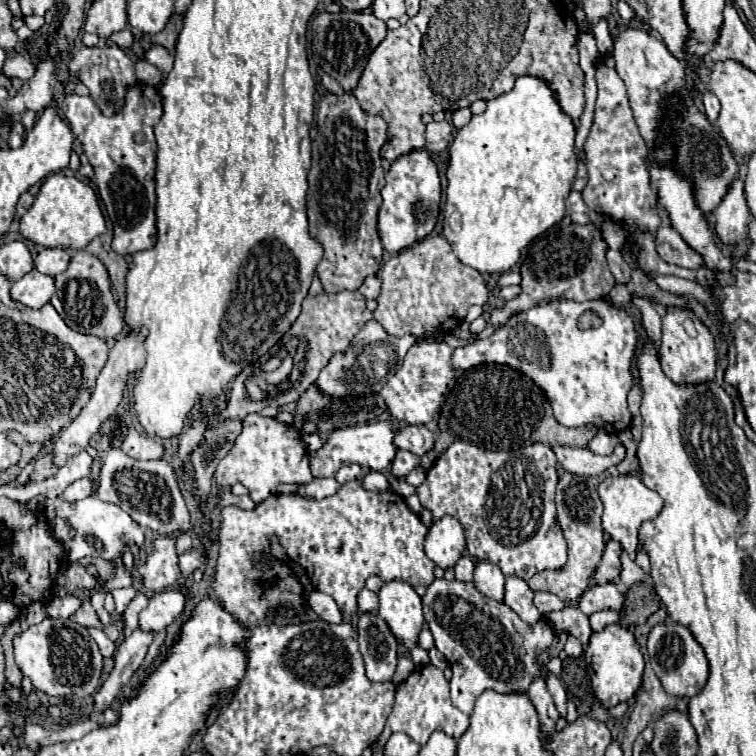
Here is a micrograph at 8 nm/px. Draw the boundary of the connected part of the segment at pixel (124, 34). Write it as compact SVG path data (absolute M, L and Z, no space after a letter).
M126 28L126 30L120 30L120 32L110 34L110 36L108 36L108 40L110 40L112 44L120 46L122 50L128 50L128 48L130 48L130 44L132 44L132 40L134 40L134 34L132 34L132 30L130 30L130 28Z

